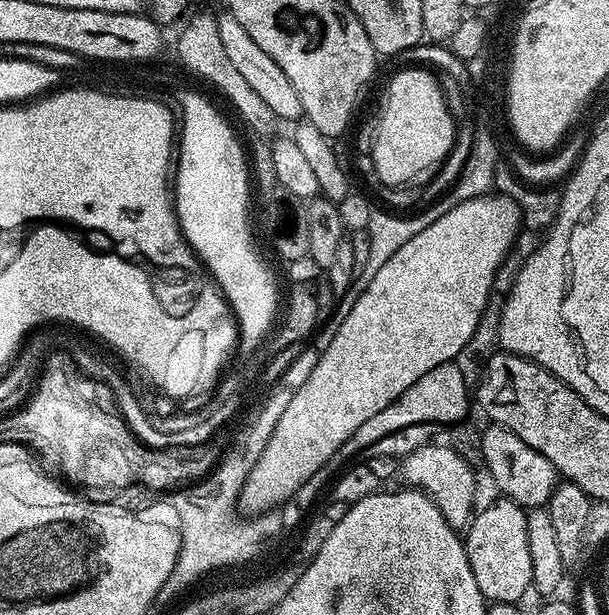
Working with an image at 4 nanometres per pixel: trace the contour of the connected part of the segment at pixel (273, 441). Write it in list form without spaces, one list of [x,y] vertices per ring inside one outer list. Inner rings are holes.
[[[489,193],[464,200],[460,204],[454,204],[448,213],[438,217],[433,224],[423,229],[422,233],[418,233],[416,237],[410,238],[410,241],[406,241],[401,248],[398,248],[394,255],[386,261],[382,269],[375,274],[374,279],[369,283],[363,284],[361,291],[364,292],[353,301],[352,308],[344,315],[344,320],[337,327],[334,327],[330,345],[321,350],[318,365],[314,365],[314,371],[310,373],[310,377],[306,379],[306,383],[297,391],[289,394],[284,404],[282,417],[278,417],[278,425],[274,425],[274,433],[270,437],[270,441],[266,445],[262,457],[258,457],[254,469],[250,469],[250,473],[244,482],[244,488],[240,491],[238,503],[243,510],[245,507],[246,510],[250,511],[248,513],[268,513],[276,509],[274,507],[278,506],[279,503],[286,501],[288,503],[301,485],[314,476],[316,470],[324,464],[328,464],[330,459],[334,457],[335,451],[351,437],[351,434],[364,421],[369,421],[370,417],[376,413],[381,413],[382,409],[386,409],[386,405],[390,405],[403,391],[410,389],[414,385],[414,381],[418,381],[418,377],[430,373],[430,369],[434,369],[438,365],[453,362],[459,356],[463,346],[474,335],[474,331],[484,315],[488,297],[494,291],[492,282],[496,279],[496,270],[503,265],[504,258],[507,257],[508,250],[511,249],[512,242],[515,241],[516,234],[520,231],[520,219],[522,220],[520,206],[508,195]]]

